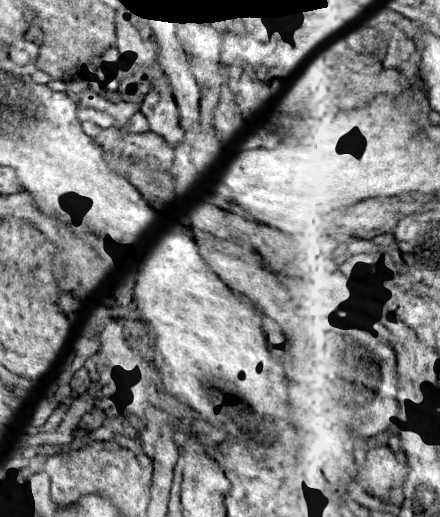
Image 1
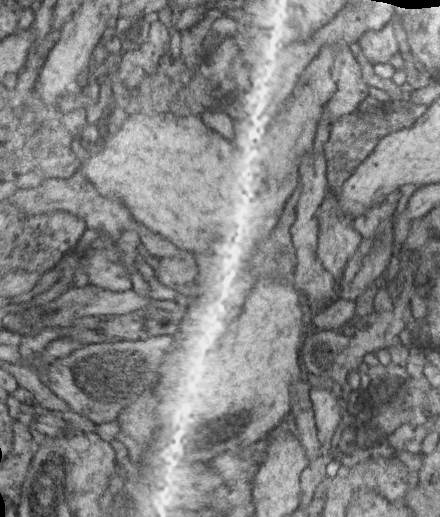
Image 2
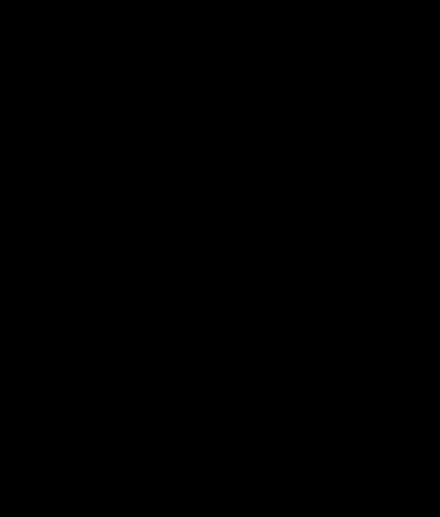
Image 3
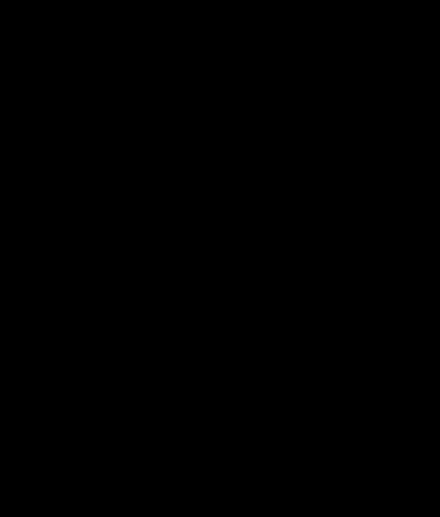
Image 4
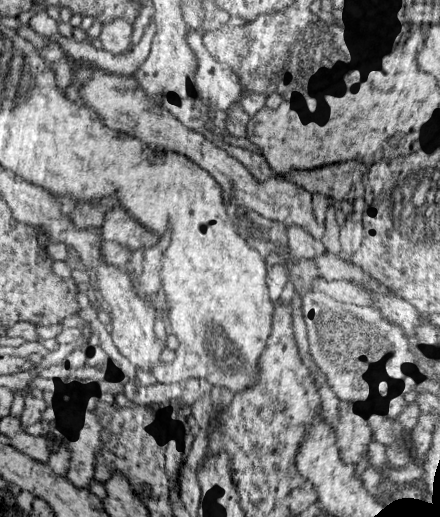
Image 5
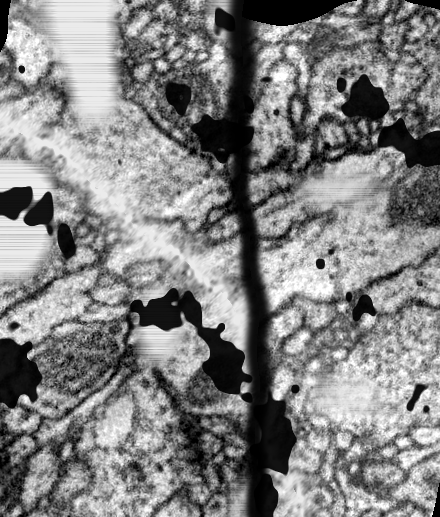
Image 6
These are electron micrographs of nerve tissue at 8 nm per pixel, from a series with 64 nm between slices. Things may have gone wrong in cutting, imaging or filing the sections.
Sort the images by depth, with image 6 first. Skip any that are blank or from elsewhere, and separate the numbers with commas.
6, 5, 1, 2

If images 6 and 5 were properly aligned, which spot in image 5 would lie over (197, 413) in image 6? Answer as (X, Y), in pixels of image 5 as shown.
(220, 377)

